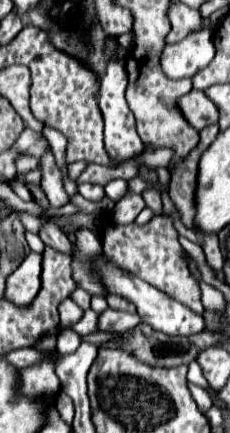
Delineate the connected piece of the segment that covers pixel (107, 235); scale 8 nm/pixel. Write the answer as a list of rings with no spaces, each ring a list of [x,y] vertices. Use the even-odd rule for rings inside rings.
[[[165,215],[151,219],[147,225],[115,225],[111,221],[103,223],[101,229],[101,241],[103,241],[103,253],[109,261],[113,261],[117,267],[135,273],[139,279],[147,281],[159,291],[165,291],[171,299],[183,303],[193,313],[203,313],[201,305],[201,291],[199,283],[191,277],[183,247],[177,241],[177,229],[173,227],[173,221]]]

